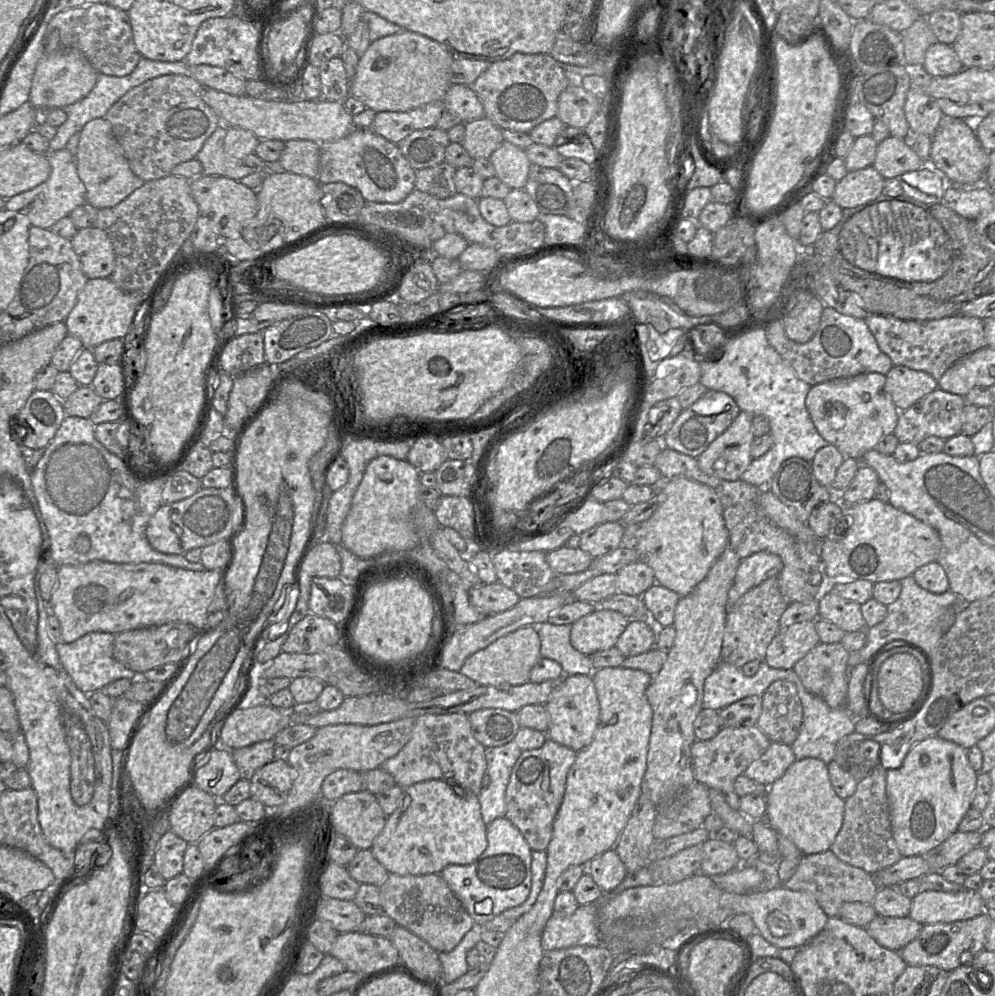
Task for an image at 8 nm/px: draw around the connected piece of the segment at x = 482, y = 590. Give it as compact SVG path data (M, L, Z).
M499 581L474 585L469 588L468 594L470 603L486 616L509 610L521 599L517 593Z

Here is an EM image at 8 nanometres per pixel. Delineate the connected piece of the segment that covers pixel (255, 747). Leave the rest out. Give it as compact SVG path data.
M270 739L232 750L231 754L240 772L240 777L251 780L260 767L274 760L275 746L274 739Z

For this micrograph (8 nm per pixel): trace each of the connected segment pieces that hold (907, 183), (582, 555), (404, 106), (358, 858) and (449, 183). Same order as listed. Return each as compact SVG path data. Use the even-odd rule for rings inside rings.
M927 164L899 177L904 194L925 203L942 203L942 175Z
M564 546L547 552L546 560L555 574L574 574L590 568L594 558L578 548Z
M402 30L371 42L359 59L349 93L376 113L408 111L444 99L451 86L453 61L453 54L442 44L425 35Z
M359 849L346 868L358 883L374 884L379 887L386 881L389 874L370 849Z
M445 161L433 167L416 170L415 189L441 199L449 198L457 193L454 182L456 170Z

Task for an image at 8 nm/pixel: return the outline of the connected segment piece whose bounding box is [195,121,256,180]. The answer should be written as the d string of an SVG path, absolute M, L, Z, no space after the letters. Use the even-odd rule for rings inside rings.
M220 121L220 125L206 139L196 159L203 166L203 174L208 176L224 176L233 180L252 174L255 168L246 166L241 160L228 155L224 150L224 139L228 125Z

